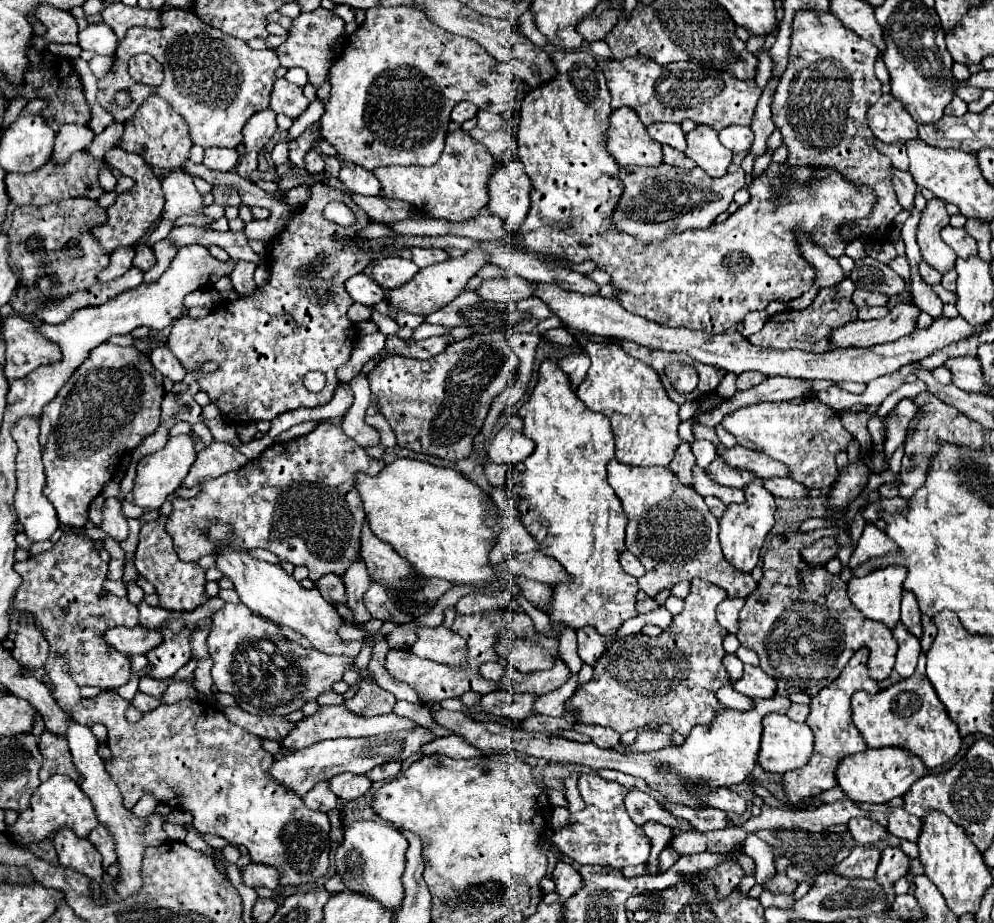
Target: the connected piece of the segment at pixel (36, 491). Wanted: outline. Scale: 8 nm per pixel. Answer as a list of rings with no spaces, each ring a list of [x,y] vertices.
[[[23,418],[13,426],[13,440],[19,446],[19,454],[17,454],[17,494],[15,494],[15,512],[17,518],[23,526],[23,532],[27,534],[27,538],[31,542],[49,542],[53,532],[59,528],[59,520],[55,514],[55,508],[51,506],[51,502],[45,498],[43,494],[43,486],[45,486],[45,474],[43,474],[43,462],[41,462],[41,446],[39,446],[39,422],[37,420],[29,420]]]

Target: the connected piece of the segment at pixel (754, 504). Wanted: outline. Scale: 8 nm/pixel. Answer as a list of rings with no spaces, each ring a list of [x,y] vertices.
[[[755,476],[751,486],[745,486],[743,492],[745,492],[745,502],[727,506],[727,512],[719,520],[719,526],[721,526],[719,540],[721,540],[721,548],[723,548],[725,558],[737,570],[751,572],[759,562],[759,552],[761,552],[761,546],[763,546],[769,530],[775,526],[777,506],[775,506],[775,496],[765,490],[763,478],[759,478],[759,476]]]

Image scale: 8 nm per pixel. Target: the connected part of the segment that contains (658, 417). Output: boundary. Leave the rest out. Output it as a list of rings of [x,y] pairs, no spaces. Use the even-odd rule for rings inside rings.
[[[587,342],[585,352],[591,358],[591,368],[587,370],[585,380],[577,388],[577,398],[593,412],[601,412],[611,420],[611,430],[615,436],[615,456],[623,464],[631,466],[667,466],[675,454],[675,448],[679,446],[679,434],[677,426],[681,422],[679,418],[679,404],[673,402],[667,394],[667,390],[661,384],[659,374],[643,364],[641,360],[631,358],[619,344],[611,342]]]

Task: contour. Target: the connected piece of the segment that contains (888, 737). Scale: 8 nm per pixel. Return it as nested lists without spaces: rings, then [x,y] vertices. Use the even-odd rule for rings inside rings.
[[[913,674],[911,678],[901,680],[877,694],[867,694],[867,692],[859,690],[851,698],[851,710],[853,710],[853,724],[859,728],[863,740],[869,748],[903,746],[903,748],[911,750],[913,754],[923,756],[923,762],[927,764],[929,770],[951,760],[961,748],[959,730],[957,730],[955,722],[951,722],[943,702],[937,698],[933,686],[929,686],[929,690],[925,690],[925,676]],[[901,692],[911,692],[913,696],[921,698],[919,706],[909,716],[897,712],[897,696]]]

